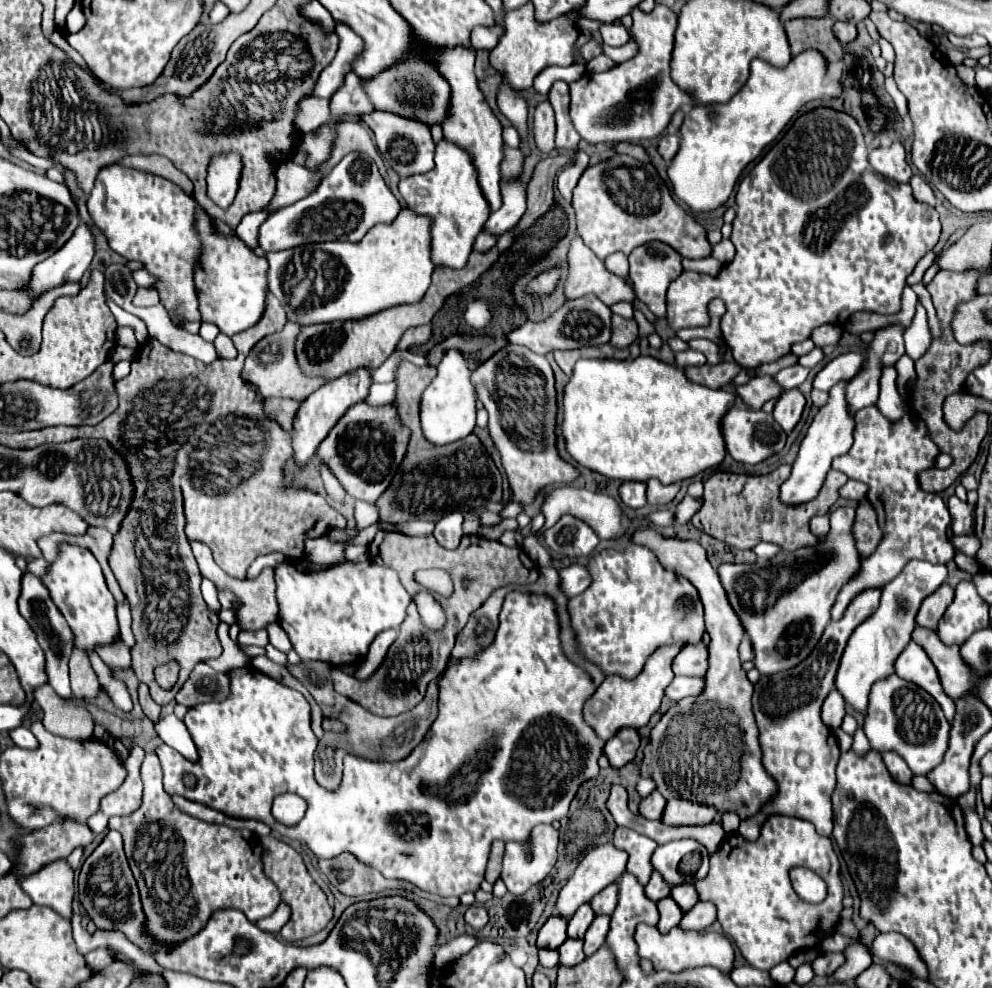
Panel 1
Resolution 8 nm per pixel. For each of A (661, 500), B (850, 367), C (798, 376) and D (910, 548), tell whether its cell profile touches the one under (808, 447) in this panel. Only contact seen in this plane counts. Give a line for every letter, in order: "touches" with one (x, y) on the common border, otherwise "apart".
A: apart
B: touches (837, 383)
C: apart
D: touches (851, 442)

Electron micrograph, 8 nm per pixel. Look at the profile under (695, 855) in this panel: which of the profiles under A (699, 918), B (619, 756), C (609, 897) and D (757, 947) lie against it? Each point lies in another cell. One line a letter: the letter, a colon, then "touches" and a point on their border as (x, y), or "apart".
A: apart
B: apart
C: apart
D: touches (706, 873)

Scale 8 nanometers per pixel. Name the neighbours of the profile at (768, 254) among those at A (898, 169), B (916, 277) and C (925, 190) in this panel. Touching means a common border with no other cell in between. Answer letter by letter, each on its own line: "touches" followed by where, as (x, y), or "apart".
A: touches (879, 172)
B: touches (916, 264)
C: touches (915, 198)

